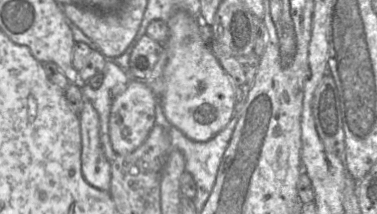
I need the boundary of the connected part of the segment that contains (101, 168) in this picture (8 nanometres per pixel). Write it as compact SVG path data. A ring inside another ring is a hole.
M85 98L78 120L82 176L92 187L109 192L111 162L106 158L101 144L99 115L92 103Z

